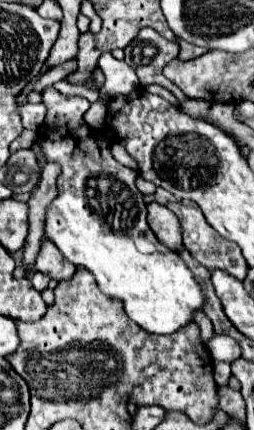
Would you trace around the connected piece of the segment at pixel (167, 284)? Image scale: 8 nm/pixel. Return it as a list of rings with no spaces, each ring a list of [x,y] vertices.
[[[48,87],[44,89],[44,105],[48,107],[46,119],[52,121],[52,127],[40,137],[42,153],[46,161],[56,161],[62,167],[62,173],[58,177],[58,197],[52,201],[46,215],[46,237],[62,251],[62,255],[70,263],[86,267],[94,275],[104,295],[124,301],[126,315],[144,331],[154,335],[168,335],[178,331],[186,323],[192,323],[194,313],[202,311],[204,307],[204,293],[180,255],[164,247],[148,227],[144,195],[134,185],[138,173],[120,165],[110,153],[110,141],[102,133],[94,133],[92,129],[88,129],[88,125],[84,123],[82,117],[90,107],[88,99],[66,97],[54,87]]]

